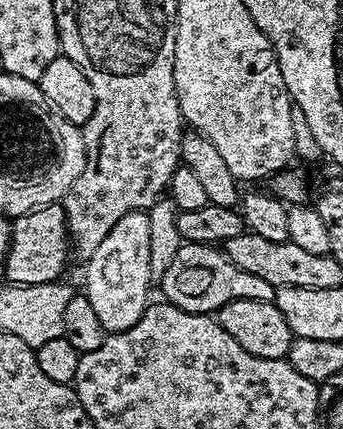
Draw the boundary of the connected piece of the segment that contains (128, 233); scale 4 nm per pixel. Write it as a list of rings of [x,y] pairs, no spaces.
[[[134,211],[121,217],[121,221],[113,225],[109,237],[101,241],[97,253],[93,253],[93,257],[86,260],[85,267],[87,267],[85,294],[105,330],[108,333],[114,333],[137,325],[137,321],[141,321],[145,309],[149,306],[147,290],[153,286],[149,269],[147,211]]]

